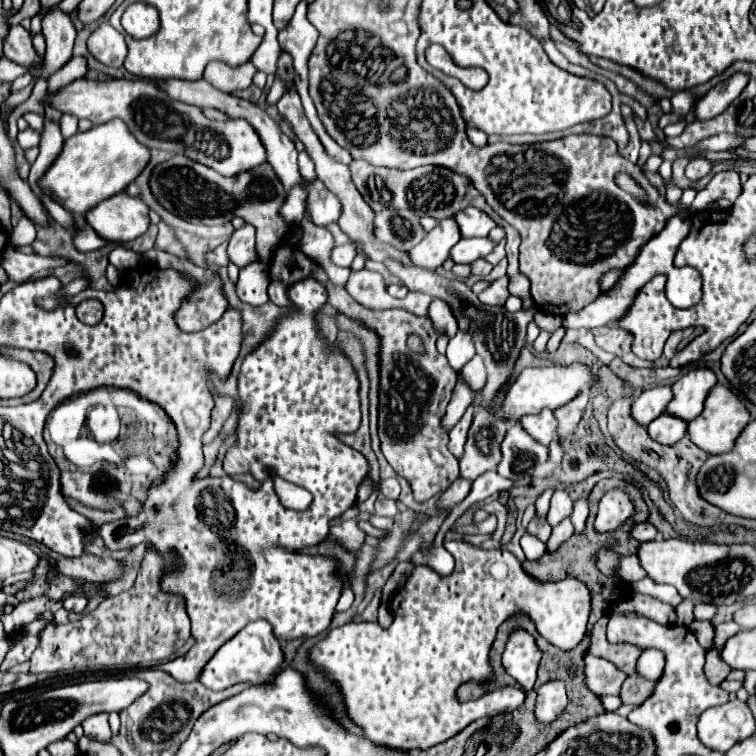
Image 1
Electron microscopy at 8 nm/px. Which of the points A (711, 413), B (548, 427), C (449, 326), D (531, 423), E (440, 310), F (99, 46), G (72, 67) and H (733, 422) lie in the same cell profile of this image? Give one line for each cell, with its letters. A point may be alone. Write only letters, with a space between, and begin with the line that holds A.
A H
B D
C E
F
G

